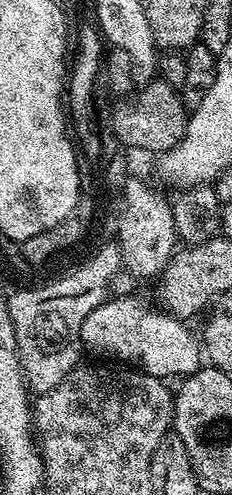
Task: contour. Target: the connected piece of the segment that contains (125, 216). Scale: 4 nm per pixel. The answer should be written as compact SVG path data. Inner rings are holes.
M127 179L121 188L115 238L120 248L122 267L137 280L156 279L173 258L179 242L172 203L141 179Z

